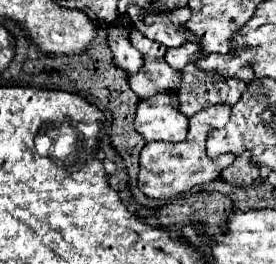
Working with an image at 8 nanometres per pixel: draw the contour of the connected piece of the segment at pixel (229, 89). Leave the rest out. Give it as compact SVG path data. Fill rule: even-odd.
M190 63L186 69L182 69L182 83L178 89L180 109L191 118L198 111L216 103L234 105L244 89L246 83L236 81L234 77L216 77L216 73L204 73Z

